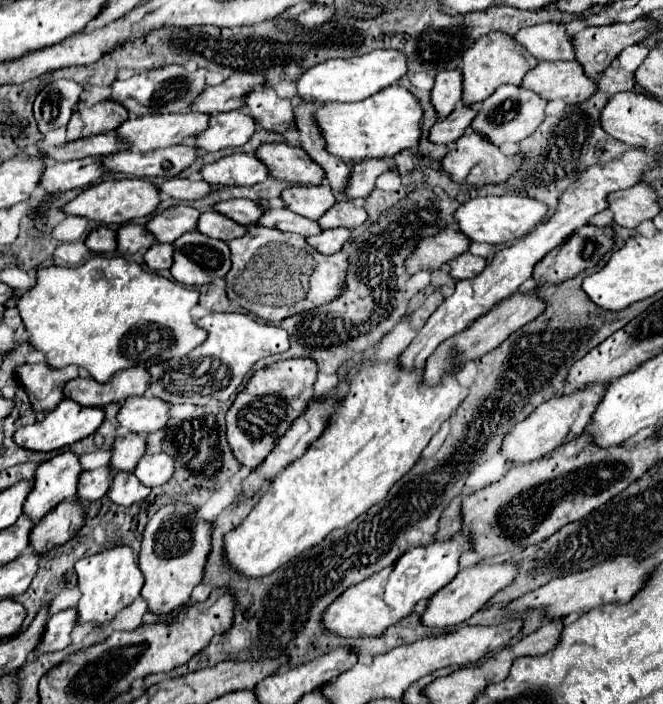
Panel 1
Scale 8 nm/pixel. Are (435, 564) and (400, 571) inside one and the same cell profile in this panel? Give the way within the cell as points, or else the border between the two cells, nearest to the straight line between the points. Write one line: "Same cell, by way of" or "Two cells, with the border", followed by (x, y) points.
Same cell, by way of (429, 564), (410, 560)

